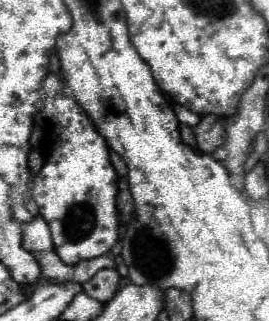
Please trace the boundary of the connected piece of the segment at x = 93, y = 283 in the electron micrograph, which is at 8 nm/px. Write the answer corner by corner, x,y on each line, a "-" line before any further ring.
104,269
104,271
98,271
88,283
84,283
82,291
100,303
108,303
108,299
112,299
112,295
118,291
118,287
120,287
118,271

